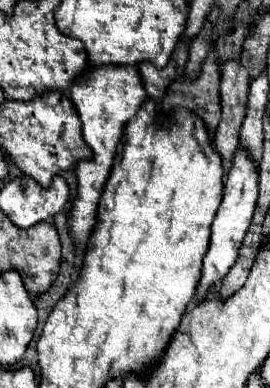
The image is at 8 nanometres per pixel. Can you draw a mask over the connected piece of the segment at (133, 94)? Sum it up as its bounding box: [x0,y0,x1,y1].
[68,66,146,256]

